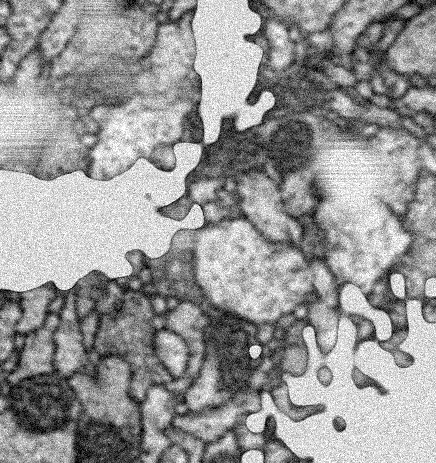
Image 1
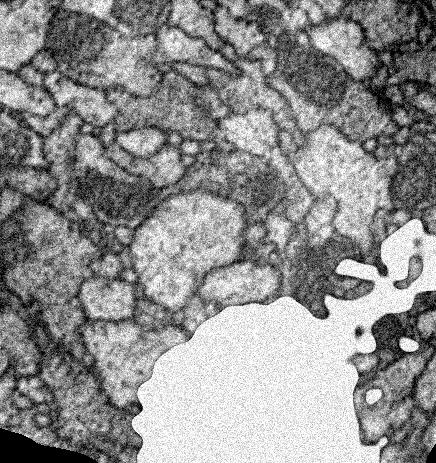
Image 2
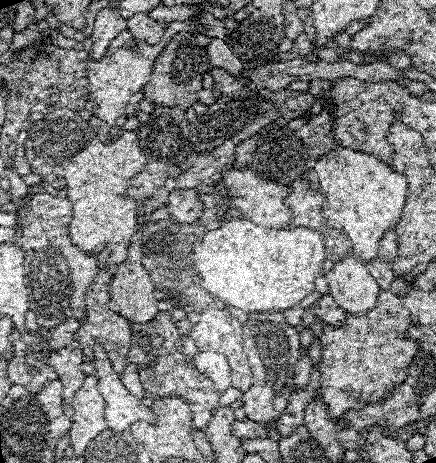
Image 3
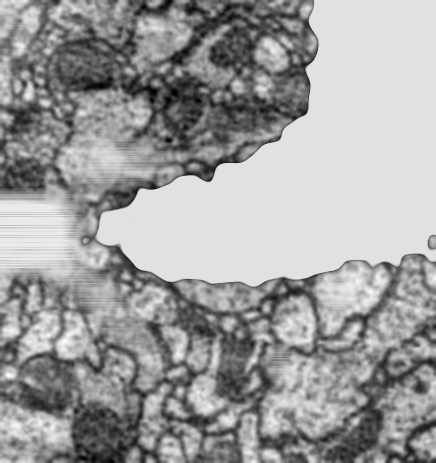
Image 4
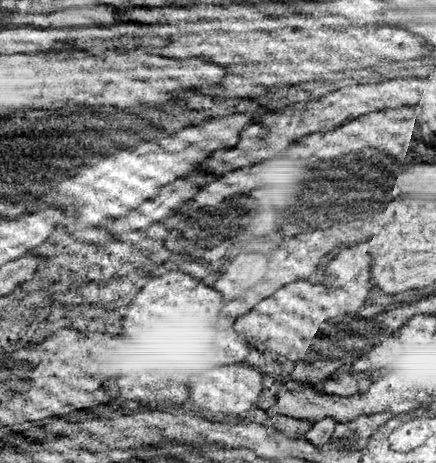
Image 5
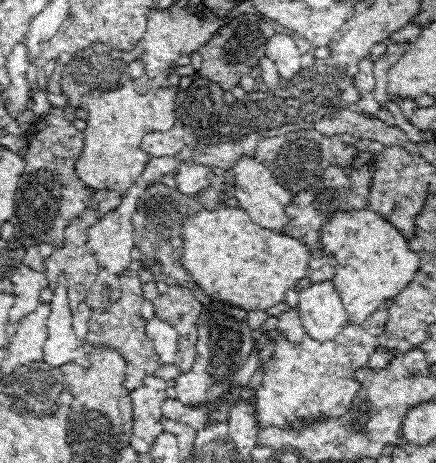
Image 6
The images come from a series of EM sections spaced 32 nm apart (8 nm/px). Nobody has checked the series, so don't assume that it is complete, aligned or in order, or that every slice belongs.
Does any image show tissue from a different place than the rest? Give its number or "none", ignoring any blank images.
5

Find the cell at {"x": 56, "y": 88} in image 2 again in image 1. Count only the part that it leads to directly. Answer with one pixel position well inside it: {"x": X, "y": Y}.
{"x": 159, "y": 410}

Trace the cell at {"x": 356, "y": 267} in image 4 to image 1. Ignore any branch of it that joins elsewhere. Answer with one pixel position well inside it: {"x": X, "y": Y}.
{"x": 363, "y": 235}

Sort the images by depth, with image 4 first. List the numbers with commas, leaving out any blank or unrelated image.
4, 3, 6, 2, 1

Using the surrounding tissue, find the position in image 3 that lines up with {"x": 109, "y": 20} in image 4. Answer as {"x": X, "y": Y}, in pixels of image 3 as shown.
{"x": 62, "y": 88}

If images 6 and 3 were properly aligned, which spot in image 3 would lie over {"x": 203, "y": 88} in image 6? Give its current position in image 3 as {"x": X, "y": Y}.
{"x": 165, "y": 116}

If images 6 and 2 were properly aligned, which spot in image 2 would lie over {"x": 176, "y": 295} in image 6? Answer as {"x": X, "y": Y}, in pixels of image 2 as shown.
{"x": 175, "y": 169}

